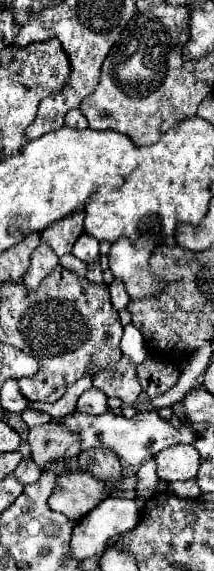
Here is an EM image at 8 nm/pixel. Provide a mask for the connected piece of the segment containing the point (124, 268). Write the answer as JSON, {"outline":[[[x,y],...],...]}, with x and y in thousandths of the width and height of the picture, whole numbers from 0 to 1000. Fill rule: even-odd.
{"outline":[[[547,420],[509,441],[509,469],[547,490],[593,501],[612,525],[678,525],[762,511],[771,497],[696,469],[706,438],[640,434],[612,420]]]}

